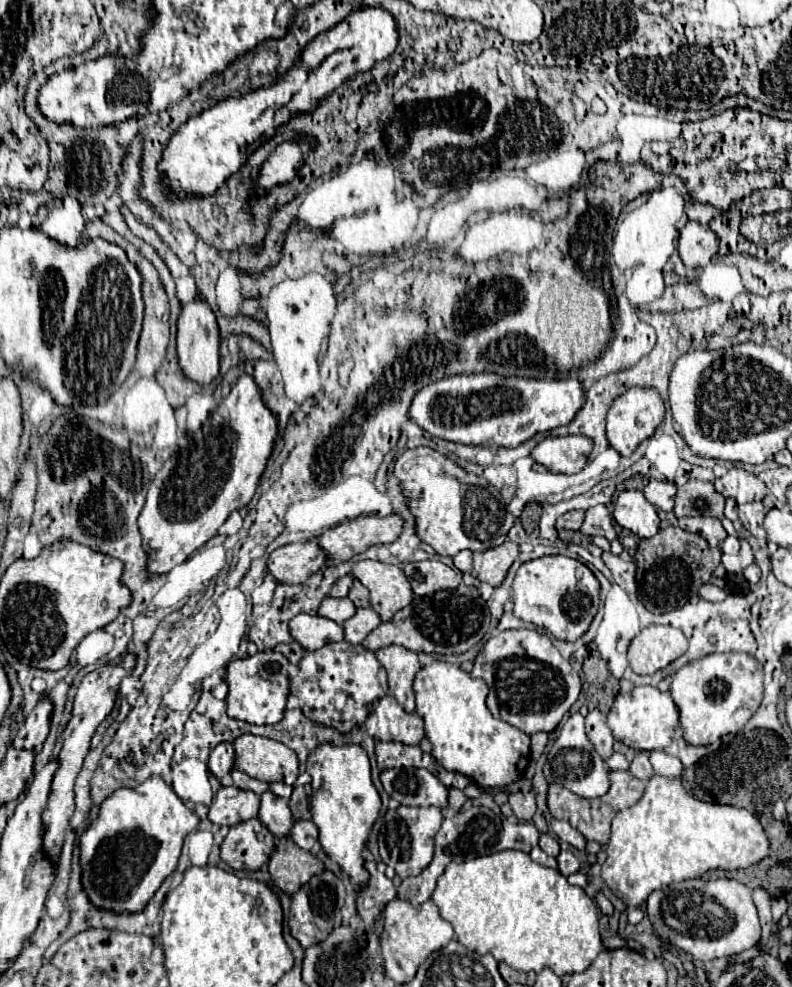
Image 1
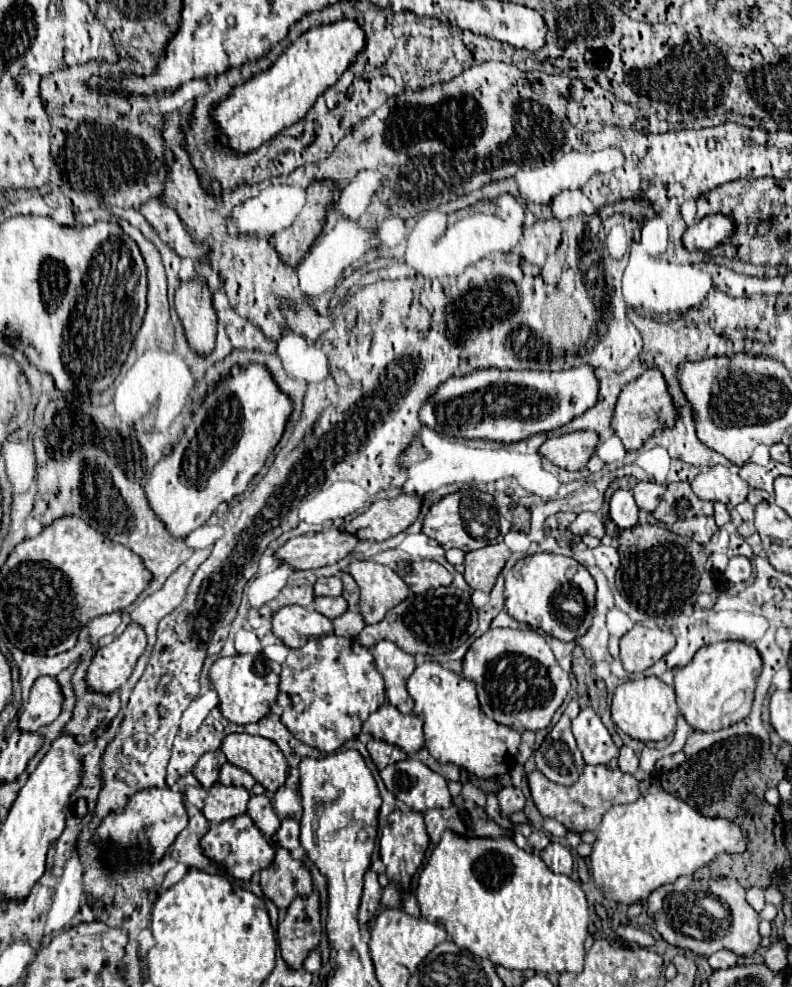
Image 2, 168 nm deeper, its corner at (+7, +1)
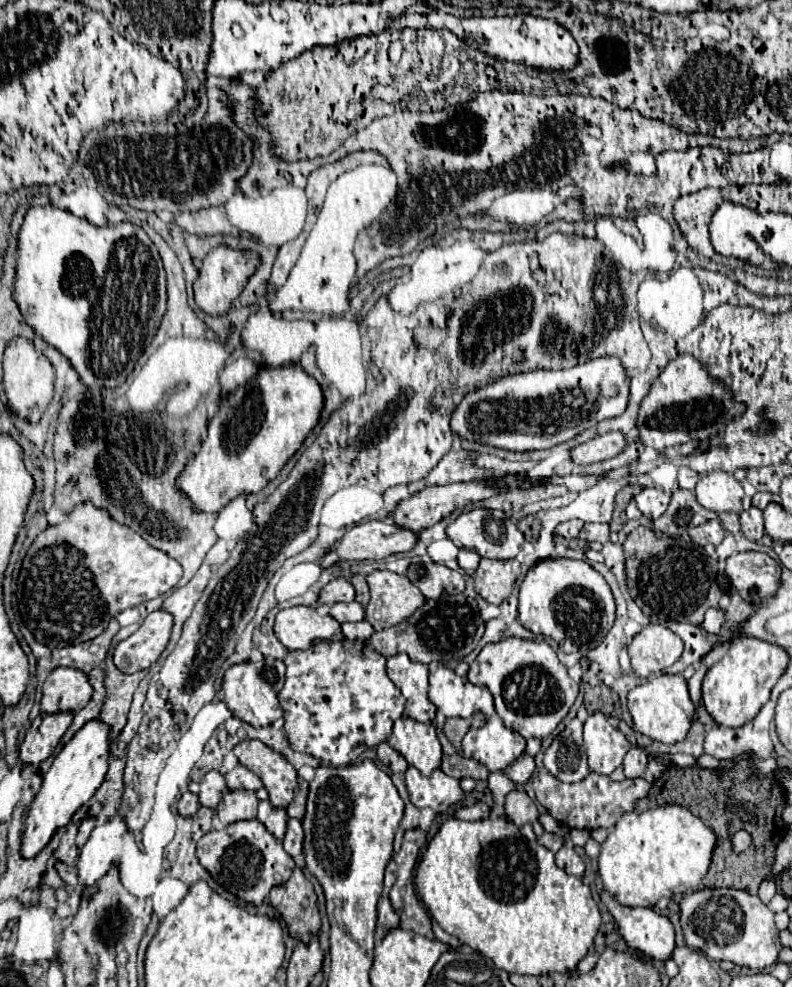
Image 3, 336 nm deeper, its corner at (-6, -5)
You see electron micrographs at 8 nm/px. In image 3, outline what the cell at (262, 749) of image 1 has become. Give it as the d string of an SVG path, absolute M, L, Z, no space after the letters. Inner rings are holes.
M241 741L239 745L235 745L233 753L237 755L237 759L243 767L251 769L263 781L265 789L269 791L269 801L279 809L287 809L287 805L293 801L295 789L297 789L297 773L291 767L291 763L283 755L277 755L271 747L267 747L261 741Z

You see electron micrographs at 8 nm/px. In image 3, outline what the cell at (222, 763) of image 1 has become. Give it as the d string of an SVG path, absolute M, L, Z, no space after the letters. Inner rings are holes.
M209 771L203 781L201 781L201 791L199 791L199 803L203 807L215 809L217 803L221 801L223 791L227 791L225 777L219 771Z

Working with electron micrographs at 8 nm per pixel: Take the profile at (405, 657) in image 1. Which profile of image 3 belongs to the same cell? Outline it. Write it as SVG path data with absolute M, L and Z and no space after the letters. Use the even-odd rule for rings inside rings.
M405 653L393 655L387 659L387 675L407 699L405 715L421 723L431 723L435 719L435 705L427 697L427 665L413 663Z

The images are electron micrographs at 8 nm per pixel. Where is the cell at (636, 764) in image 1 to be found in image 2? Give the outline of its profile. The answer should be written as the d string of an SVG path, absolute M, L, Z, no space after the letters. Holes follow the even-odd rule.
M622 747L620 749L620 755L618 755L618 767L620 767L620 771L624 771L624 773L636 773L636 769L638 769L638 755L630 749L630 747Z

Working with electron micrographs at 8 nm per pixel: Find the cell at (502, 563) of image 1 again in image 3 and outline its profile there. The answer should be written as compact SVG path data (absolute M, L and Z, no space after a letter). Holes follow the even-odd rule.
M481 559L475 571L475 591L489 603L501 605L513 591L513 585L519 577L519 561L497 561Z

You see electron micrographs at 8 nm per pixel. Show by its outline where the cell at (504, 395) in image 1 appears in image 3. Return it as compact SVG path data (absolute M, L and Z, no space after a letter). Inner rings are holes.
M613 355L579 363L571 369L507 375L469 393L455 409L451 427L461 439L509 451L549 449L565 443L599 421L617 417L629 403L629 377Z

